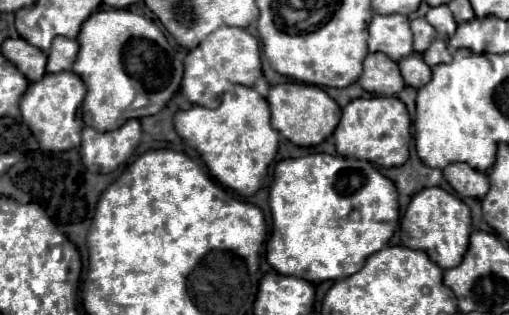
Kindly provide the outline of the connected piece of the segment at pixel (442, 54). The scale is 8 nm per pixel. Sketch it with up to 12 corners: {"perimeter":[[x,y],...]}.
{"perimeter":[[444,39],[422,53],[430,67],[452,61]]}

